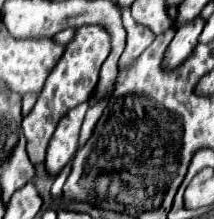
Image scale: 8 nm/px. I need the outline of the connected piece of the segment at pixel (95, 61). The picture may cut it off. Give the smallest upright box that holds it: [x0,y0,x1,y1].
[22,27,110,165]

